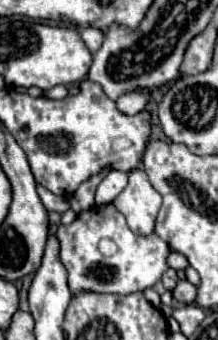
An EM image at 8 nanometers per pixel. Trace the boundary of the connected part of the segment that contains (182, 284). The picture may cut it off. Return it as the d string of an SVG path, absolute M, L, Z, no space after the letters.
M177 280L177 284L175 284L175 288L173 288L173 296L175 296L175 300L179 300L179 302L185 302L185 304L191 304L191 302L195 302L195 296L197 296L197 288L189 282L189 280Z

